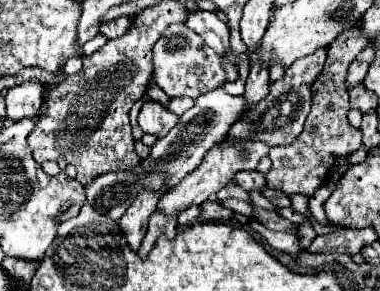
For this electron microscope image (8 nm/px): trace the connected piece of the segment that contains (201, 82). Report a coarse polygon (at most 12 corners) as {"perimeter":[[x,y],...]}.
{"perimeter":[[171,24],[153,46],[155,84],[171,98],[227,82],[225,60],[185,24]]}

